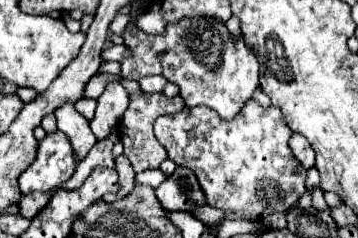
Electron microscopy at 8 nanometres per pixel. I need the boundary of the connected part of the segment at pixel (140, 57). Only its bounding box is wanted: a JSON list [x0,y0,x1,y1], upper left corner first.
[121,17,259,121]

